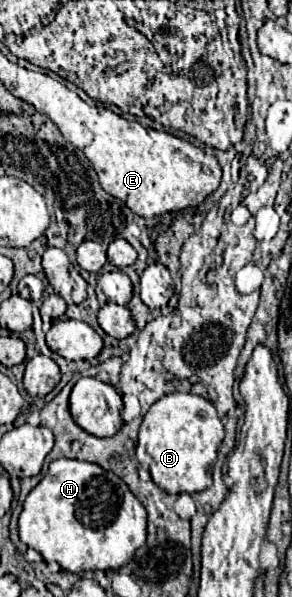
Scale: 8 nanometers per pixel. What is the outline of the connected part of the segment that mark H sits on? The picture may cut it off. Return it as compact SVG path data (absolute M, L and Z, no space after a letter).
M56 459L50 463L44 479L30 491L18 519L20 541L36 549L46 563L56 561L68 573L120 569L146 543L146 509L132 495L128 485L100 465L78 459Z

